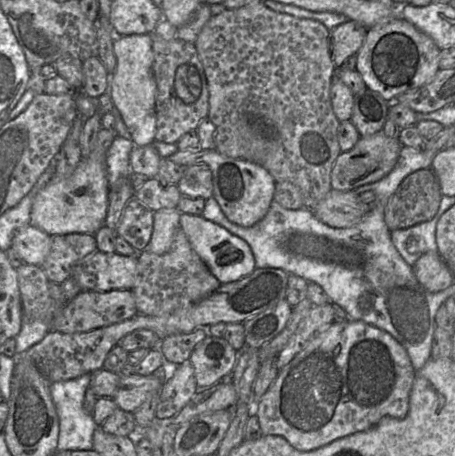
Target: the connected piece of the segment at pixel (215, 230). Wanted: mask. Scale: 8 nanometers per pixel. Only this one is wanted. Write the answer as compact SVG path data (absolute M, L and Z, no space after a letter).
M182 213L180 229L185 233L191 247L221 284L237 281L255 270L255 259L250 246L222 226L202 216Z

